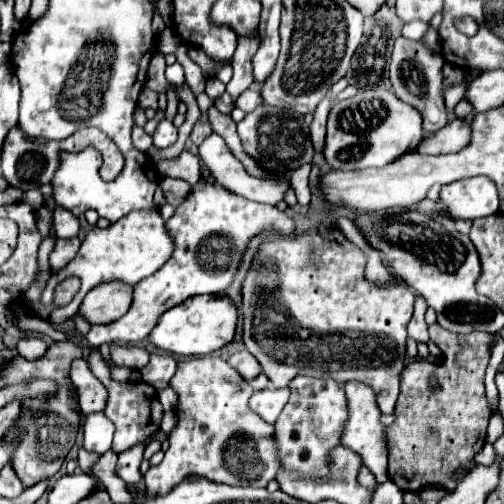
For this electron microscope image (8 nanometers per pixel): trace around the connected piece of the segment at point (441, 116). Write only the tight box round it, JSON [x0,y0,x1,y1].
[389,37,449,133]

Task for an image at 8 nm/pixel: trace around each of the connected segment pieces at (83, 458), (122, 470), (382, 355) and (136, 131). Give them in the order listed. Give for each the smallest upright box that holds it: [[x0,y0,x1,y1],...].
[[77,449,99,477],[117,445,143,485],[243,225,415,414],[133,127,151,151]]

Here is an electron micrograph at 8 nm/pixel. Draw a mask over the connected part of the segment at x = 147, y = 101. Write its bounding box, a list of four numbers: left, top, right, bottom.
[138,87,159,111]

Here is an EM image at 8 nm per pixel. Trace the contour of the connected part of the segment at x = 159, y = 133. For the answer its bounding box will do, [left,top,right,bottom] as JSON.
[153,119,177,149]

